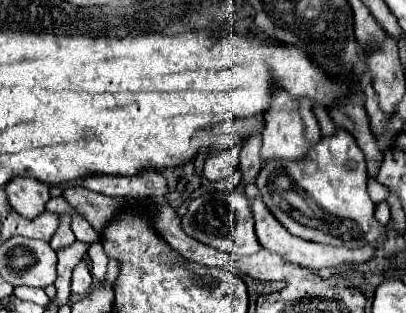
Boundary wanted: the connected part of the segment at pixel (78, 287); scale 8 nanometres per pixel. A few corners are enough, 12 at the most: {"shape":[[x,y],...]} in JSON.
{"shape":[[88,263],[72,271],[72,293],[86,295],[92,275]]}

